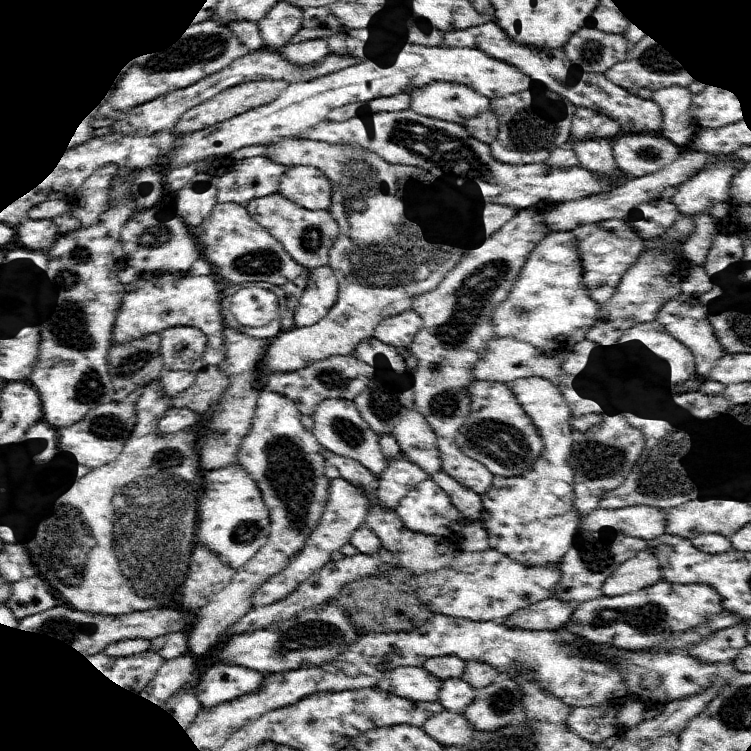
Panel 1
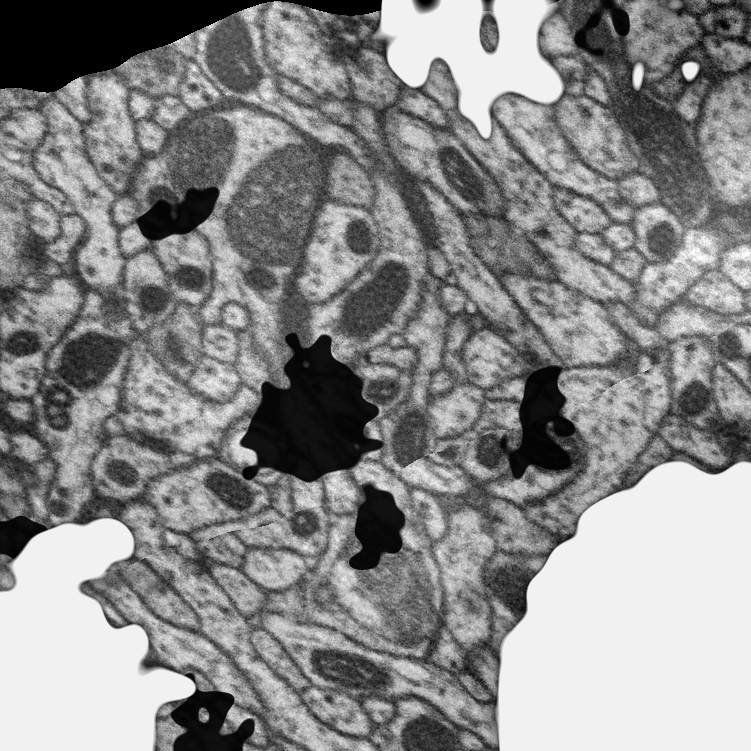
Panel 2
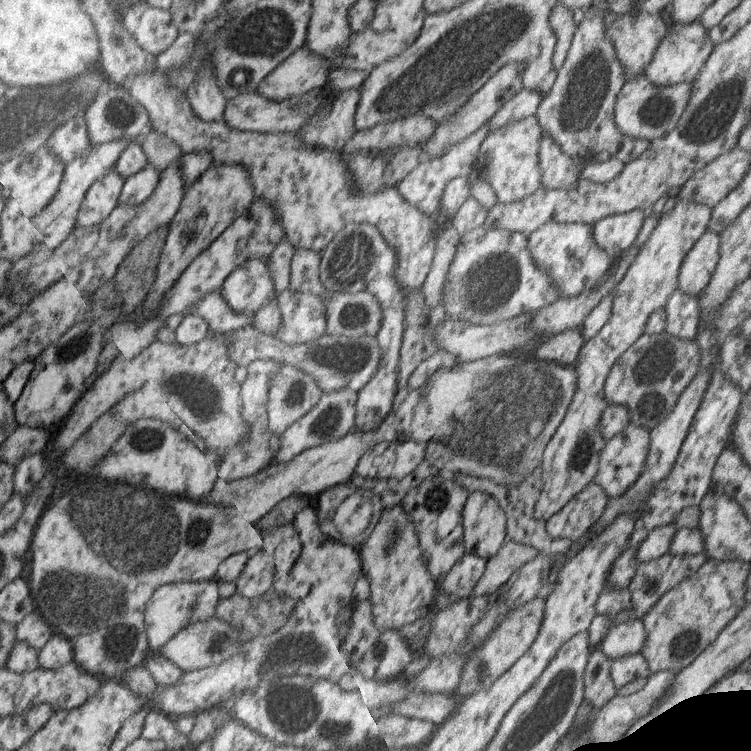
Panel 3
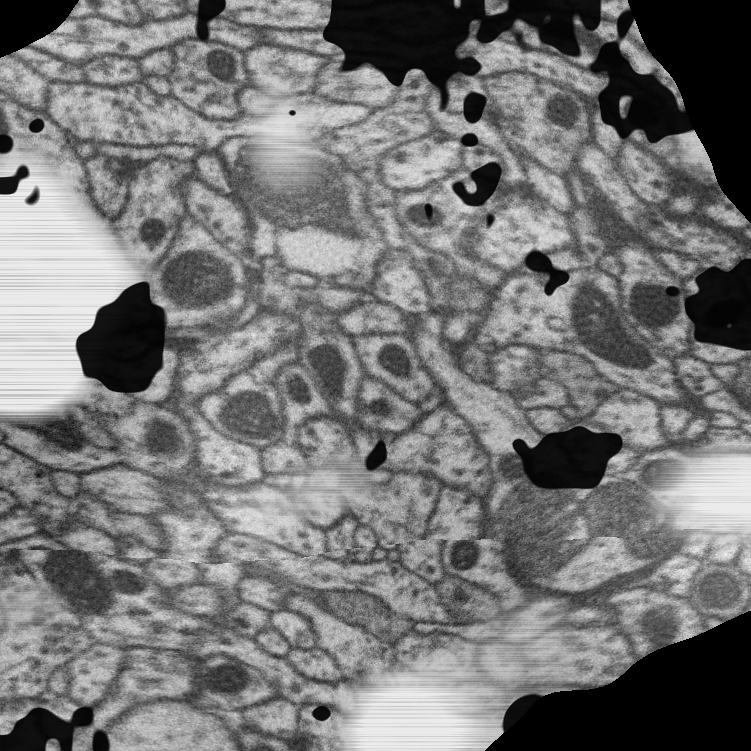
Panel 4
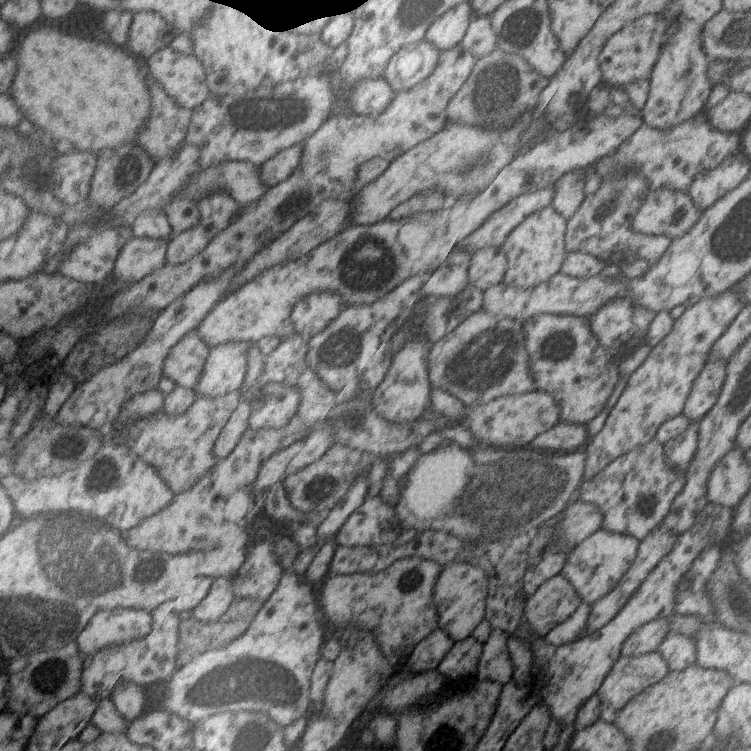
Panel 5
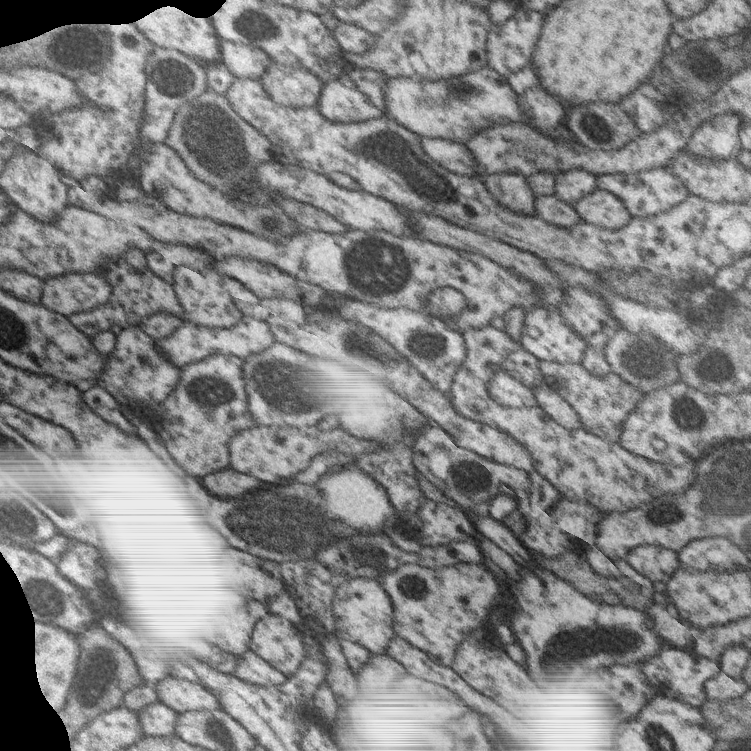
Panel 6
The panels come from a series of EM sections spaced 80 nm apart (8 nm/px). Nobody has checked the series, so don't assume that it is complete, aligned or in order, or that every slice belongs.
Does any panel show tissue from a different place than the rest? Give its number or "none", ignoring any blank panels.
none

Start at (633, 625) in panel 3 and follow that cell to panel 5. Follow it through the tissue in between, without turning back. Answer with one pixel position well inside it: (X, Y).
(604, 741)

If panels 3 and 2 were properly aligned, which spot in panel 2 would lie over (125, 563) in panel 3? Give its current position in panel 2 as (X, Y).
(235, 208)

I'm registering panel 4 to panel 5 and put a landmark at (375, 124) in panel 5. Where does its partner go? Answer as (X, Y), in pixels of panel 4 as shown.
(24, 497)

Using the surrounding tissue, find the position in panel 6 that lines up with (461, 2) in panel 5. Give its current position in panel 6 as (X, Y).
(222, 37)

